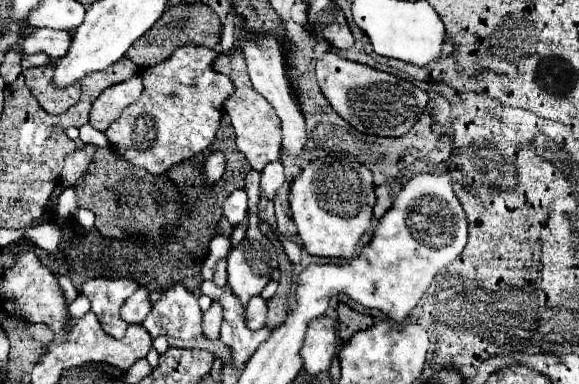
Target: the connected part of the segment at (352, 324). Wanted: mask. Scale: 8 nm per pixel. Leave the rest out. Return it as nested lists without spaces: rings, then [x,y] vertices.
[[[339,304],[337,316],[339,316],[339,338],[343,342],[347,342],[355,332],[373,326],[373,318],[371,316],[359,314],[357,310],[353,310],[347,304]]]

